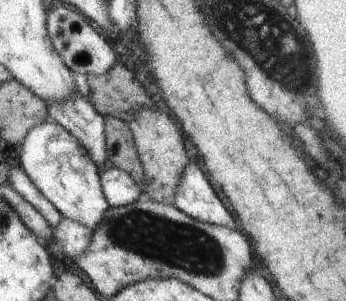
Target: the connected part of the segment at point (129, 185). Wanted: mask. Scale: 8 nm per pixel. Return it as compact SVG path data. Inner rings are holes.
M115 168L102 171L101 186L110 208L130 205L143 198L140 187L133 183L132 177L126 171Z

